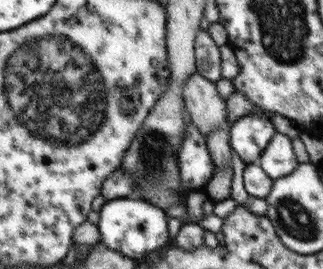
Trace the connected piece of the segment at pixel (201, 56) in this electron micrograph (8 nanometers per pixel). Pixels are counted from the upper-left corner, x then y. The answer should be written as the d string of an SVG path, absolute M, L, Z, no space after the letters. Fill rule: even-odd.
M203 29L196 34L194 53L196 69L200 76L213 82L222 78L219 47Z

